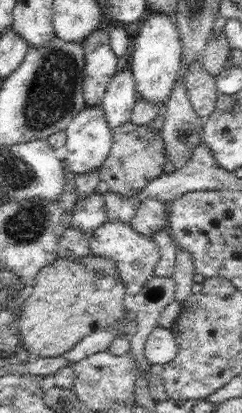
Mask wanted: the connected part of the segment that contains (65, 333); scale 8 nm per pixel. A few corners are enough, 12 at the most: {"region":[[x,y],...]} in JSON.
{"region":[[93,253],[39,271],[22,345],[63,356],[129,312],[115,262]]}

